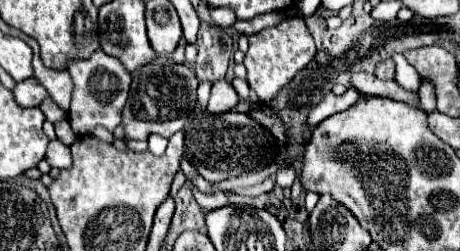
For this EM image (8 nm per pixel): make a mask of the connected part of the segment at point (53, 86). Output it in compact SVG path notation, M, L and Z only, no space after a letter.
M31 39L27 45L33 49L33 77L39 81L39 85L43 85L47 89L47 93L51 95L51 99L61 109L67 111L69 109L69 99L71 99L71 77L69 77L69 73L47 69L41 63L39 43L35 39Z

